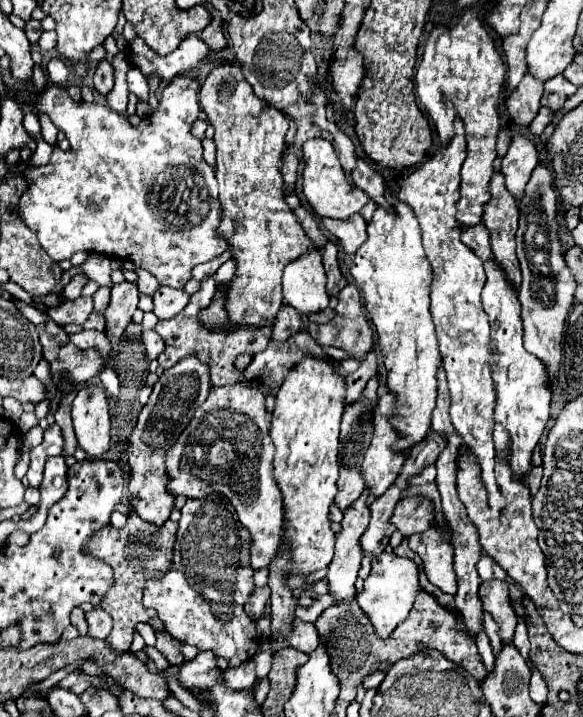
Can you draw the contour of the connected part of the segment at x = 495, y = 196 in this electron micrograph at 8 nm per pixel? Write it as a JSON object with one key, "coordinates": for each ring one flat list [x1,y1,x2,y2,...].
{"coordinates":[[494,172,488,186,490,202,484,206,484,224,490,230,490,244,494,258,506,272,508,280,518,288,520,286,520,266,516,258,516,226,518,226,518,202,504,186,504,174]]}

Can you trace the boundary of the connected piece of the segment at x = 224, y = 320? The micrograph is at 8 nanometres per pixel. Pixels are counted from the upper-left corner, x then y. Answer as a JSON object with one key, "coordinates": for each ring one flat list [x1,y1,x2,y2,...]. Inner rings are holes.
{"coordinates":[[216,286,216,294,210,306,206,306,204,310,200,310,200,324,204,328,208,328,210,332,222,332,228,334,232,330,236,330,238,326,232,324,232,320,228,318,228,310,226,310,226,296,228,296,228,286]]}

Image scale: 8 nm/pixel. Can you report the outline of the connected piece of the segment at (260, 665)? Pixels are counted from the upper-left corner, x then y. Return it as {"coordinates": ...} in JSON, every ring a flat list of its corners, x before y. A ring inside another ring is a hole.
{"coordinates":[[264,640,260,644,260,650,256,652,256,658,252,658,252,660,256,664,256,676,264,678,270,672,270,664,272,664,272,650,270,650,268,640]]}

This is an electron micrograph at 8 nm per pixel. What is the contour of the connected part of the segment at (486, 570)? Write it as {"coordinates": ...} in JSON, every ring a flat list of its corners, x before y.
{"coordinates":[[484,554,478,562,478,574,482,580,492,580,492,578,500,578,500,580,506,580,506,574,504,574,504,568,496,566,494,558,490,558,488,554]]}

